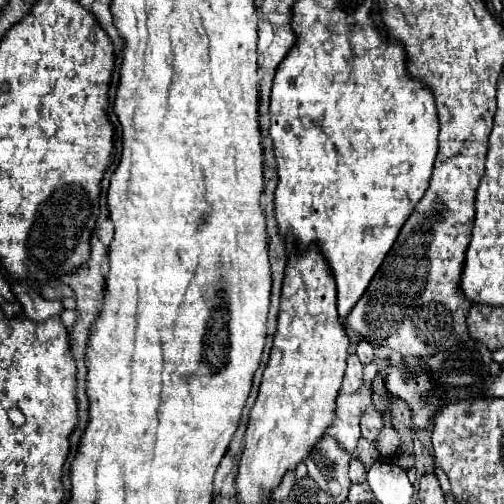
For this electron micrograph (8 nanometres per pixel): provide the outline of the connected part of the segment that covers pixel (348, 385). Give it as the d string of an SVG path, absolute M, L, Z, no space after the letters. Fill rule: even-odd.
M357 355L347 357L347 369L341 385L341 393L355 393L363 385L363 365Z

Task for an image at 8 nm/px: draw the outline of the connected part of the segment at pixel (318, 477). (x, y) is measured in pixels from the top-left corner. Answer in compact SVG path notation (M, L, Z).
M323 435L311 449L311 455L305 459L307 473L317 481L317 485L335 497L337 503L347 499L351 481L349 481L349 459L351 455L337 443L335 437Z

